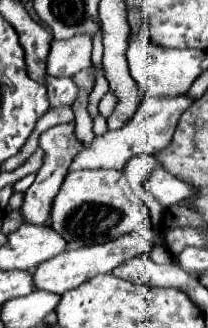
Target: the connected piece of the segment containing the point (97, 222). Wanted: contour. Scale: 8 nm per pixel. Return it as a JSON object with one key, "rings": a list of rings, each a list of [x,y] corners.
{"rings":[[[79,170],[69,172],[51,206],[51,228],[65,238],[71,248],[89,244],[105,244],[123,234],[145,230],[151,226],[149,210],[143,202],[131,202],[117,186],[117,170]]]}

